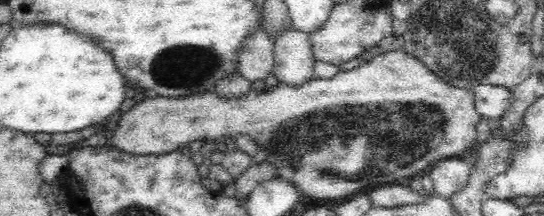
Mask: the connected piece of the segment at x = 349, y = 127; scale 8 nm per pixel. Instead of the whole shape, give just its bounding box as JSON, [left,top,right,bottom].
[108,50,481,198]

